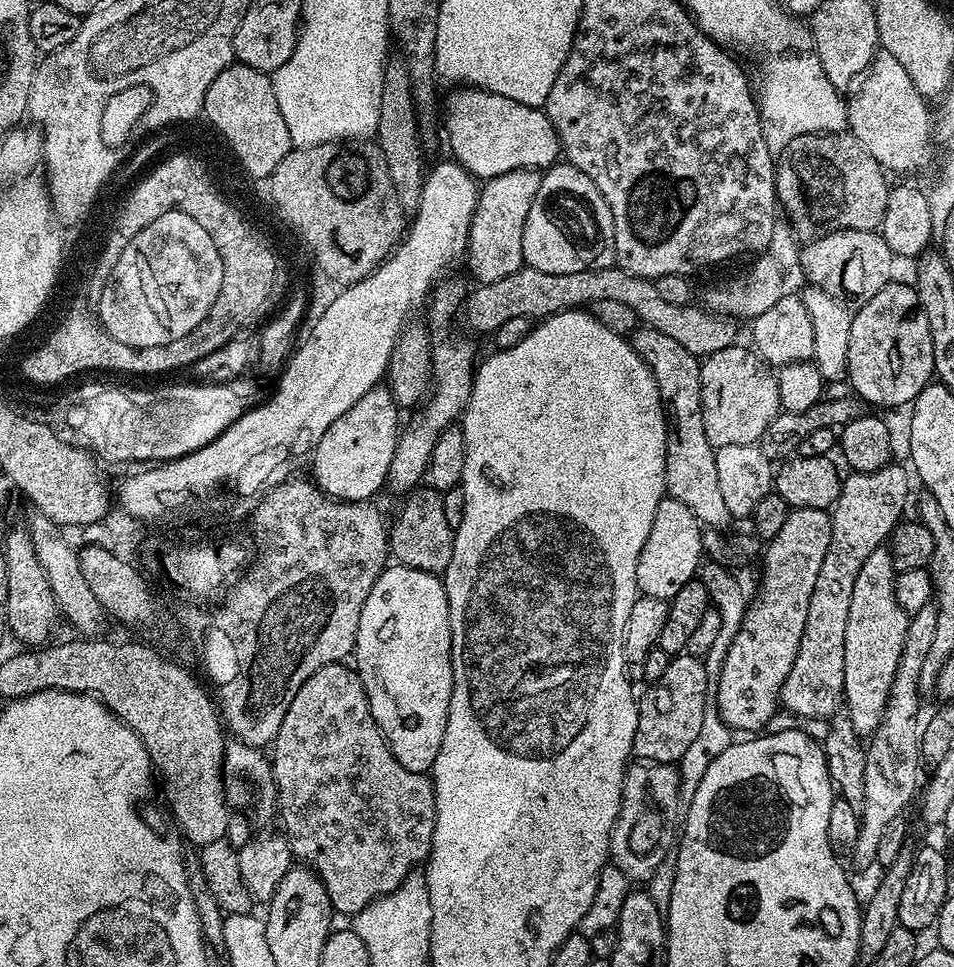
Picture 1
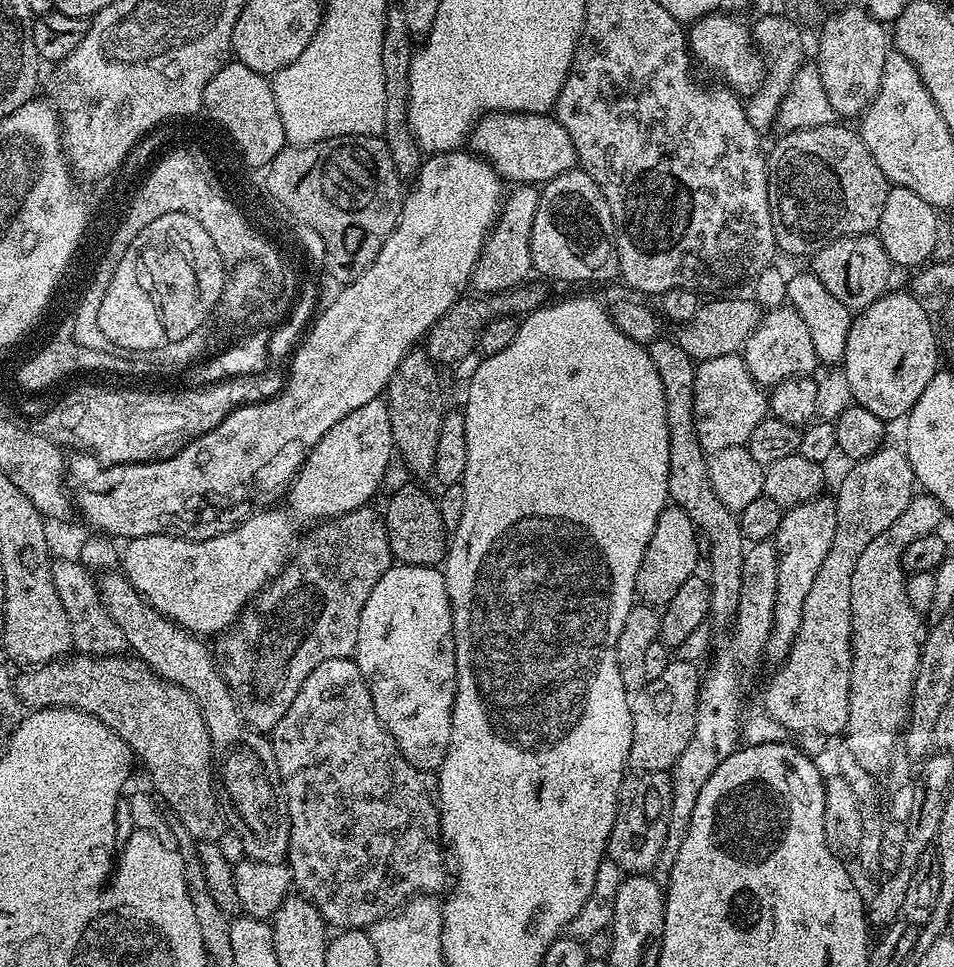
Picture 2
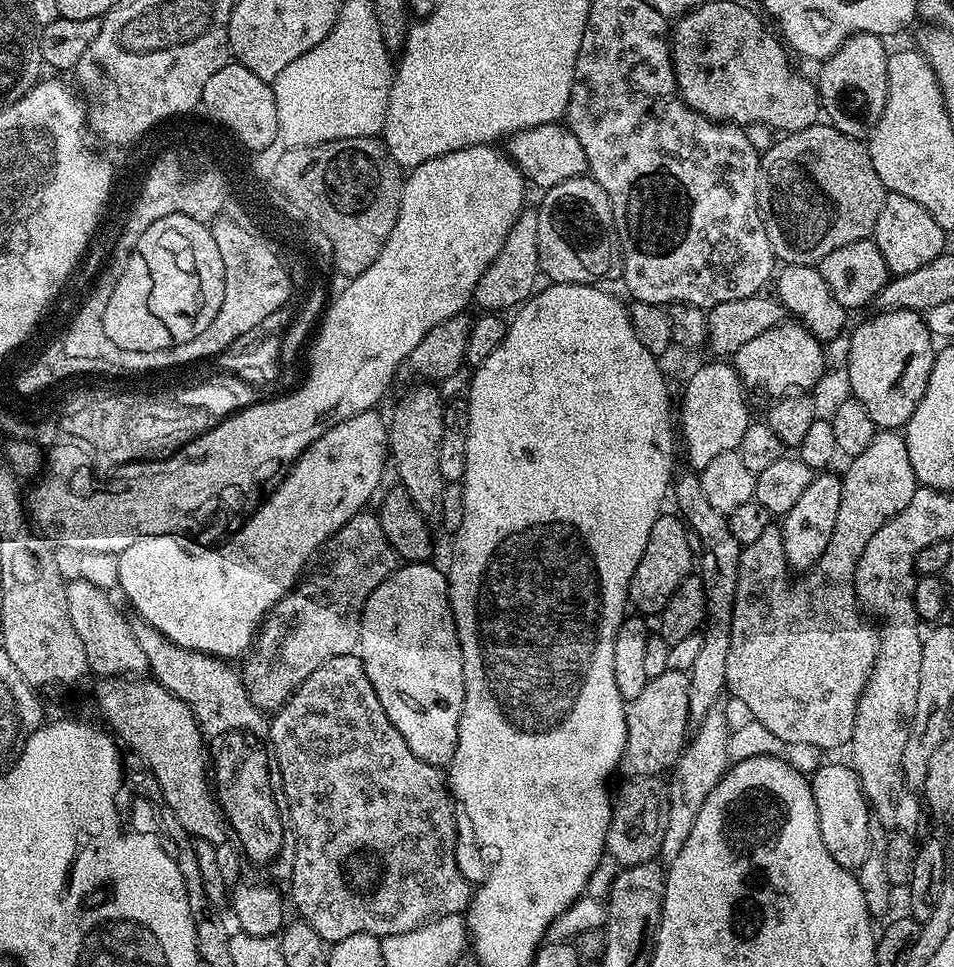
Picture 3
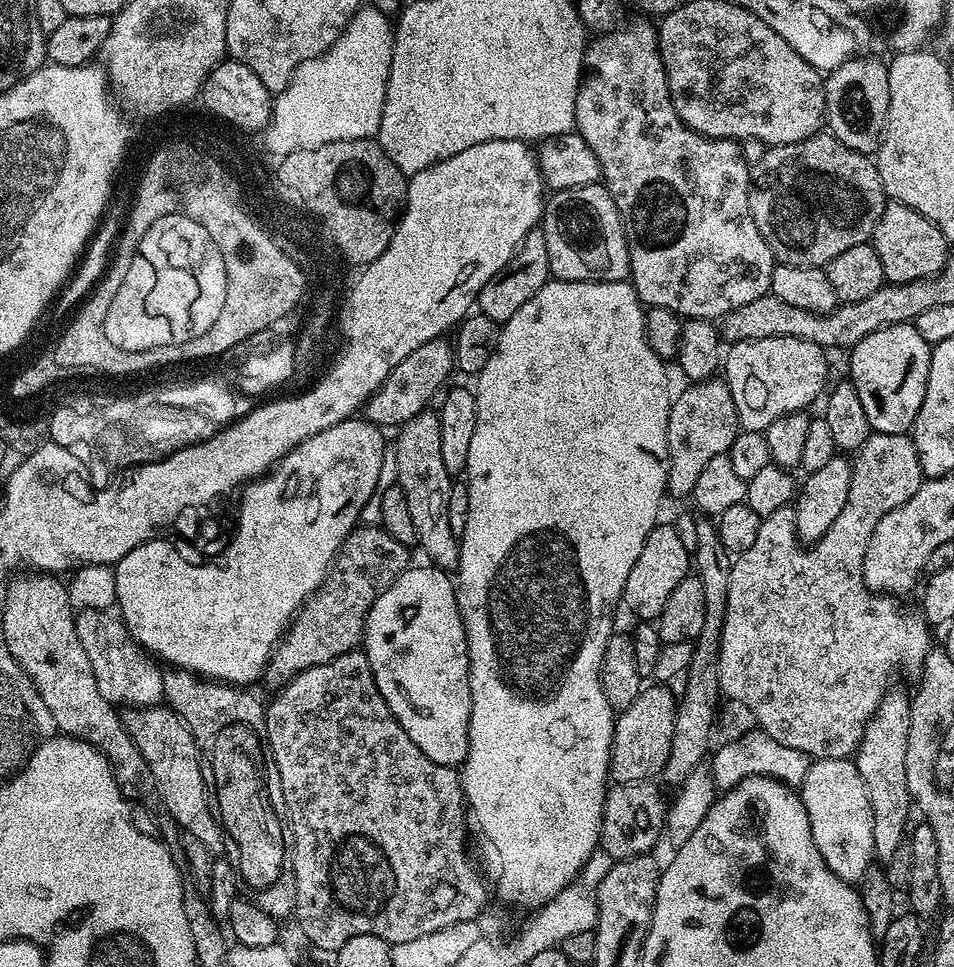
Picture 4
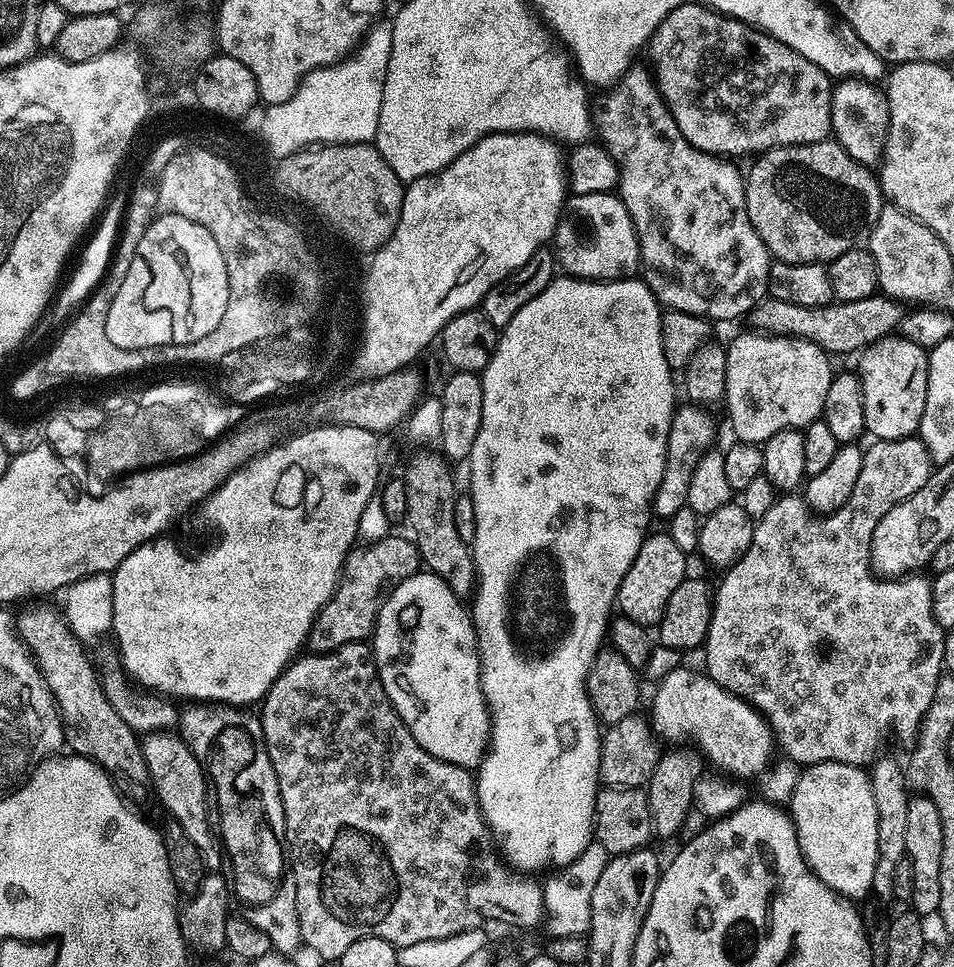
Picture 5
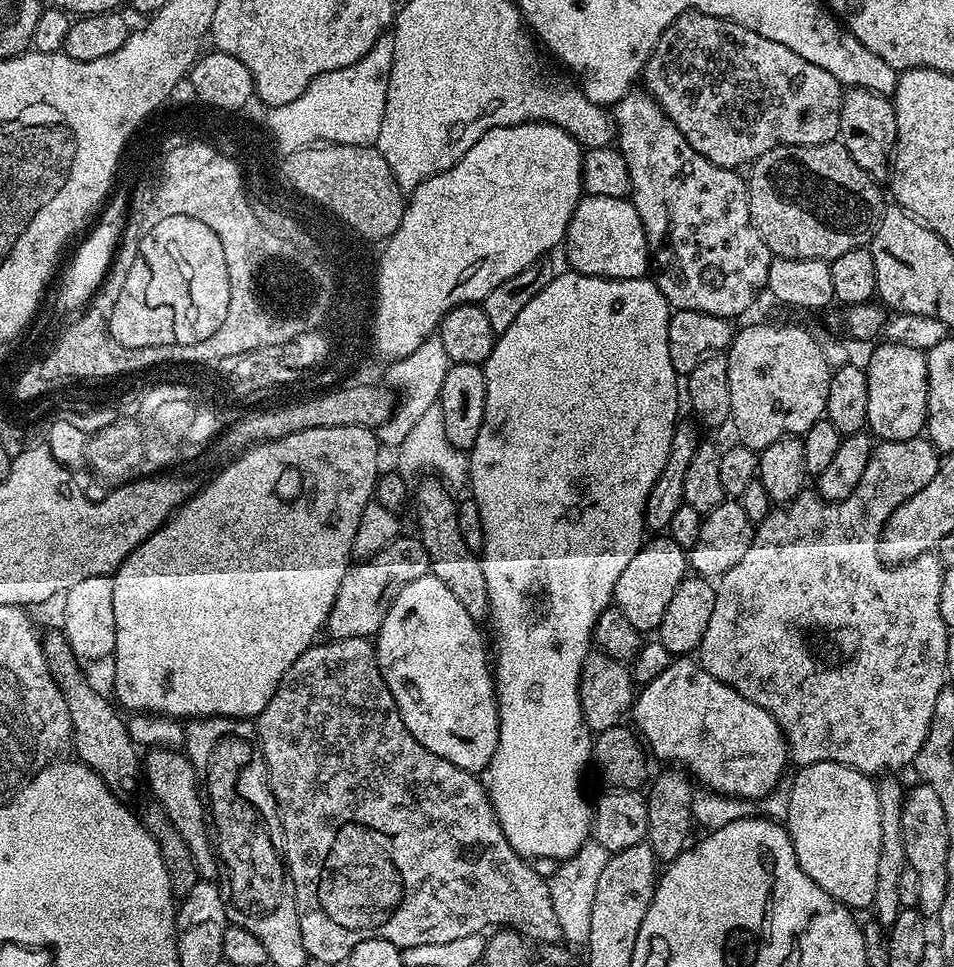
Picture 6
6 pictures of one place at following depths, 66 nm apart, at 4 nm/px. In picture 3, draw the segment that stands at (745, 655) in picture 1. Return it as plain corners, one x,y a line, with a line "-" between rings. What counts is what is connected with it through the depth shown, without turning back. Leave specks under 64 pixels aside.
824,470
813,475
810,486
806,486
802,498
798,498
798,502
794,502
794,506
790,506
788,513
782,517
782,555
793,573
803,574
813,568
818,558
822,558
830,542
830,534
834,534
834,522
838,522
838,506
842,506
844,482
839,475
831,476
832,474
831,471

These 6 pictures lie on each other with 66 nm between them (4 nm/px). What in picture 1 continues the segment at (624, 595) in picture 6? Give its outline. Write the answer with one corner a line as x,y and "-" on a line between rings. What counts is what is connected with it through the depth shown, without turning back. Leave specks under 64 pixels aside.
665,498
658,502
658,511
654,514
654,522
650,522
650,535
646,538
646,546
638,554
638,570
636,571
636,590
641,596
670,601
686,582
690,582
701,570
704,552
704,532
699,518
690,510
690,506
682,506
682,502

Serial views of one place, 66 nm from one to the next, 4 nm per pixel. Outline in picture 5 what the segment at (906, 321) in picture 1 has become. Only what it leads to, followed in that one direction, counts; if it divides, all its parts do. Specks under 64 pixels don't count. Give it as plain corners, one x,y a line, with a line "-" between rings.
893,334
863,349
858,359
867,435
878,440
901,440
916,436
922,422
922,410
926,410
928,352
904,336

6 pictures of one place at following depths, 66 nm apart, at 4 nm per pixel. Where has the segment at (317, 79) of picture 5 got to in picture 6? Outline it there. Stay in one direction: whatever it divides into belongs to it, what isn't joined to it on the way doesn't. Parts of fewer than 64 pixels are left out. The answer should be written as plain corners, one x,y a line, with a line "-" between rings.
385,34
376,39
372,49
358,62
342,70
315,76
306,86
308,94
303,94
300,102
293,102
272,114
272,128
283,149
296,148
296,145
312,139
326,144
375,145
382,126
382,114
386,110
386,90
393,58
394,42
391,35

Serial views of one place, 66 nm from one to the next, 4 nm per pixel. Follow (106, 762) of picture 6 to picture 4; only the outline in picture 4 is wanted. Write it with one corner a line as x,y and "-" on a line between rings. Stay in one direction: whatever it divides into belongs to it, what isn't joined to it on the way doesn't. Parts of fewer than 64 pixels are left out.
20,574
7,585
2,639
18,666
31,678
42,702
46,702
46,710
50,710
57,729
65,736
86,741
108,759
116,787
125,801
137,800
149,815
157,813
162,802
154,774
150,774
142,750
130,738
121,713
98,691
94,670
90,670
86,650
82,650
82,641
78,639
76,612
68,597
68,584
60,580
63,579
56,574

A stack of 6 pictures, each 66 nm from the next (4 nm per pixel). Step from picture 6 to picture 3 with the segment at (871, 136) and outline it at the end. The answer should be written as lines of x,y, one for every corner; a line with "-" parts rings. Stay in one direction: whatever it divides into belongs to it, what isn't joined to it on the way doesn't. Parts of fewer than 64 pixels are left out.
857,32
834,55
819,65
818,91
823,115
842,134
858,141
872,135
886,106
890,52
884,49
884,44
881,37

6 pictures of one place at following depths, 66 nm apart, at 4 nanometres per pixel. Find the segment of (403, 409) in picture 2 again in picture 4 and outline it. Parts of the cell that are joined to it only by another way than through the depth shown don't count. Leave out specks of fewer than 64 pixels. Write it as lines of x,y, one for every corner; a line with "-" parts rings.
425,410
418,413
414,418
410,418
406,423
399,425
396,436
396,480
395,483
406,494
406,506
410,506
410,519
414,521
414,530
416,531
416,544
426,555
429,556
431,563
441,570
452,570
459,565
460,562
460,542
450,530
450,490
454,483
453,473
446,470
446,466
442,463
442,430
440,429
440,417
435,411

